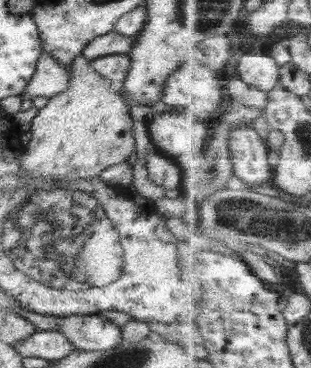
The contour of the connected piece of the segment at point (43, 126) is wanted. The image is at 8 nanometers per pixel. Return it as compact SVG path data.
M82 54L73 58L66 86L38 110L31 120L31 138L20 157L26 179L16 185L24 191L35 182L98 177L106 167L127 161L135 149L132 120L118 85L101 77Z

